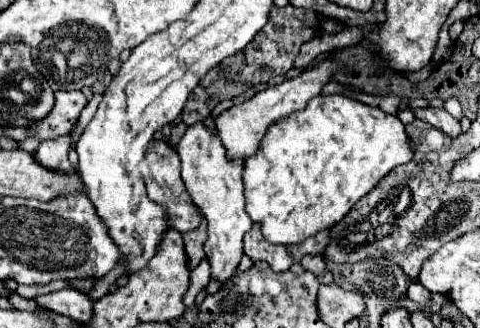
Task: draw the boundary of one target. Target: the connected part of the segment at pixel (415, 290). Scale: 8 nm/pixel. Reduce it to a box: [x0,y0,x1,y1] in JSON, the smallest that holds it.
[406,281,430,305]

